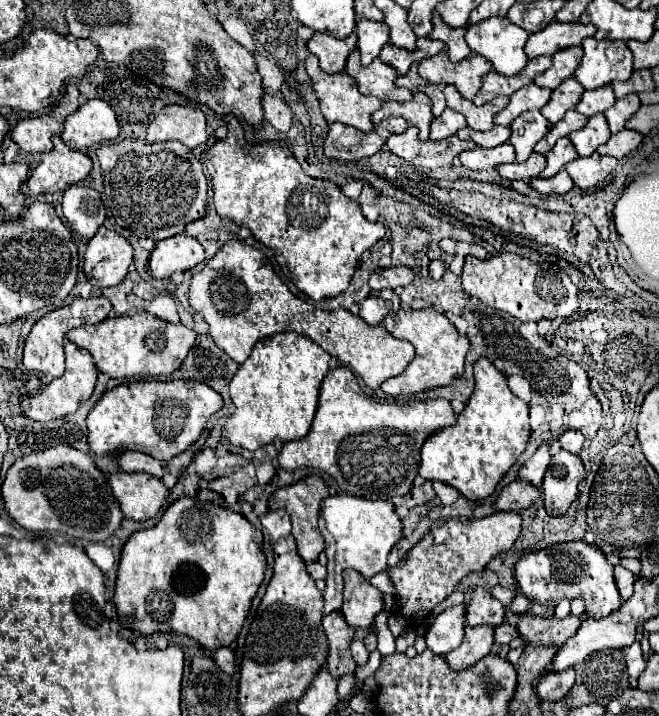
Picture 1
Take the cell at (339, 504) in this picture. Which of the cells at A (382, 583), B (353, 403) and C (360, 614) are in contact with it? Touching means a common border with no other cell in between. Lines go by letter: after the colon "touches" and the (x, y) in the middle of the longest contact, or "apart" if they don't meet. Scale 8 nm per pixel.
A: touches (377, 573)
B: touches (364, 497)
C: touches (342, 582)

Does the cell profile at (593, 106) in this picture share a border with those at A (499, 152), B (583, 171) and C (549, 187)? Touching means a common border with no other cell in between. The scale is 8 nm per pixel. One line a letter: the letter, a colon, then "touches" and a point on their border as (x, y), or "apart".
A: apart
B: apart
C: apart

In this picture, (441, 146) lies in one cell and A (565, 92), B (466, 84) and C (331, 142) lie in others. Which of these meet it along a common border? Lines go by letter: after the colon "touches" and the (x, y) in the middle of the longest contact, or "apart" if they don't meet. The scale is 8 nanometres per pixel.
A: apart
B: apart
C: touches (396, 134)

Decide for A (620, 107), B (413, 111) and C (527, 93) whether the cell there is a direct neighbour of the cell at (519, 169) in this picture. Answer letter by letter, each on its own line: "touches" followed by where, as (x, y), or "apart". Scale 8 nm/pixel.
A: apart
B: apart
C: apart

